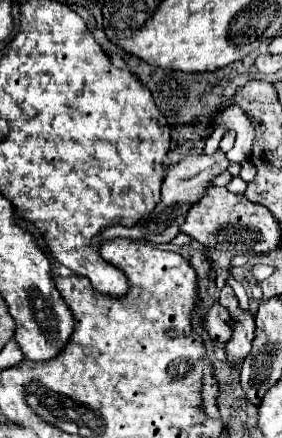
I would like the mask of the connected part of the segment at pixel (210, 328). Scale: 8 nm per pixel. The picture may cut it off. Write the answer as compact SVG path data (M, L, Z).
M213 304L207 314L203 316L203 328L207 330L209 338L213 342L227 342L233 334L231 326L229 326L229 318L231 314L221 306L221 304Z

